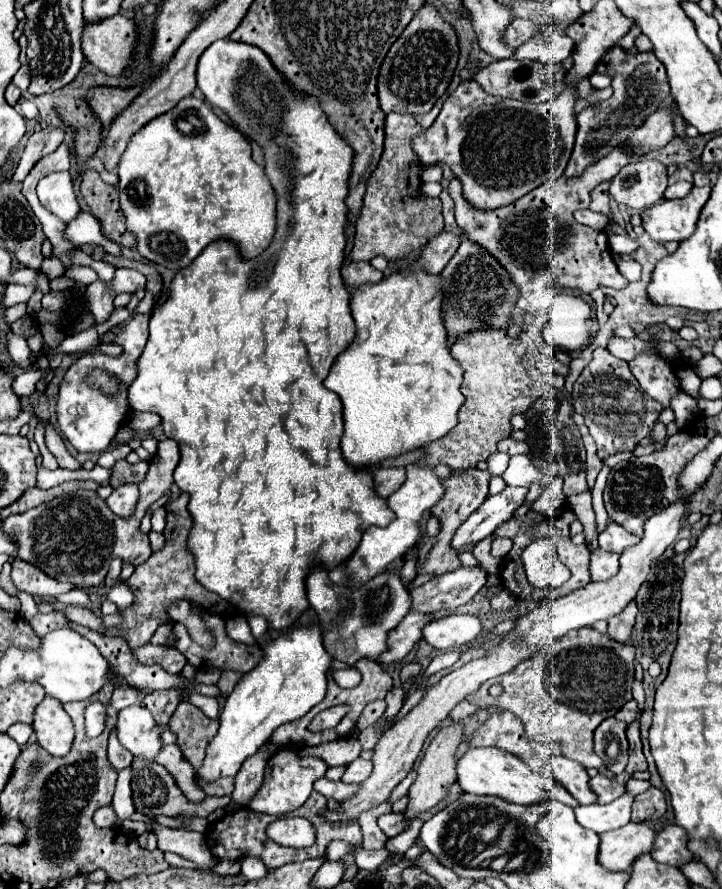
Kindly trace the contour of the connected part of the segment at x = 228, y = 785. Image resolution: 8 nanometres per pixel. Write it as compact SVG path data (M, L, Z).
M198 776L194 778L196 786L202 788L208 796L230 796L232 790L234 790L234 776L228 776L228 778L218 778L218 780L212 780L208 784L204 784L204 780L200 782Z

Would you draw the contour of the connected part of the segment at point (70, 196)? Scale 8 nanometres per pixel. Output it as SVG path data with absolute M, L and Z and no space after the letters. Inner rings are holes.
M54 172L38 184L40 204L58 216L62 222L70 222L80 212L70 172Z

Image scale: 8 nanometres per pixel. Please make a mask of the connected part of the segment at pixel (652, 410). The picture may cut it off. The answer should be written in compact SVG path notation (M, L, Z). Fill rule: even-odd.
M596 348L592 362L582 370L572 390L574 412L582 414L590 436L596 442L598 458L608 458L620 452L630 452L634 446L648 438L662 404L652 400L638 384L638 380L628 370L628 364L620 358L614 358L606 348Z

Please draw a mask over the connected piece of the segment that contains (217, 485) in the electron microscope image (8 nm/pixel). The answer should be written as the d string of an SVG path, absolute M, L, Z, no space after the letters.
M228 38L216 40L210 44L200 60L196 70L196 82L202 90L206 102L222 110L236 130L240 130L250 142L260 144L264 154L264 170L272 188L276 192L276 232L270 246L256 258L246 260L240 254L240 248L232 240L214 240L208 244L202 254L184 270L180 270L166 294L160 296L154 310L150 314L150 336L144 346L144 352L136 360L136 378L128 386L128 402L130 406L138 406L138 410L156 412L162 416L162 426L168 438L176 438L180 444L180 464L174 472L174 482L182 492L190 494L188 510L194 518L194 528L188 538L188 548L196 558L196 578L206 588L216 592L220 598L232 602L236 608L248 614L264 616L268 626L280 630L290 626L298 612L308 608L304 578L312 566L338 566L356 544L360 544L360 536L372 524L388 524L392 520L392 512L388 512L382 498L376 498L374 484L368 470L356 470L346 464L340 452L340 436L342 436L342 402L336 392L324 388L324 378L328 376L336 356L348 346L354 336L354 320L350 316L350 292L342 280L340 268L344 264L344 252L348 244L346 228L348 228L348 178L352 172L354 150L348 140L330 124L328 116L320 108L320 100L312 94L304 94L296 90L288 78L272 64L272 60L256 46L244 42L232 42Z

